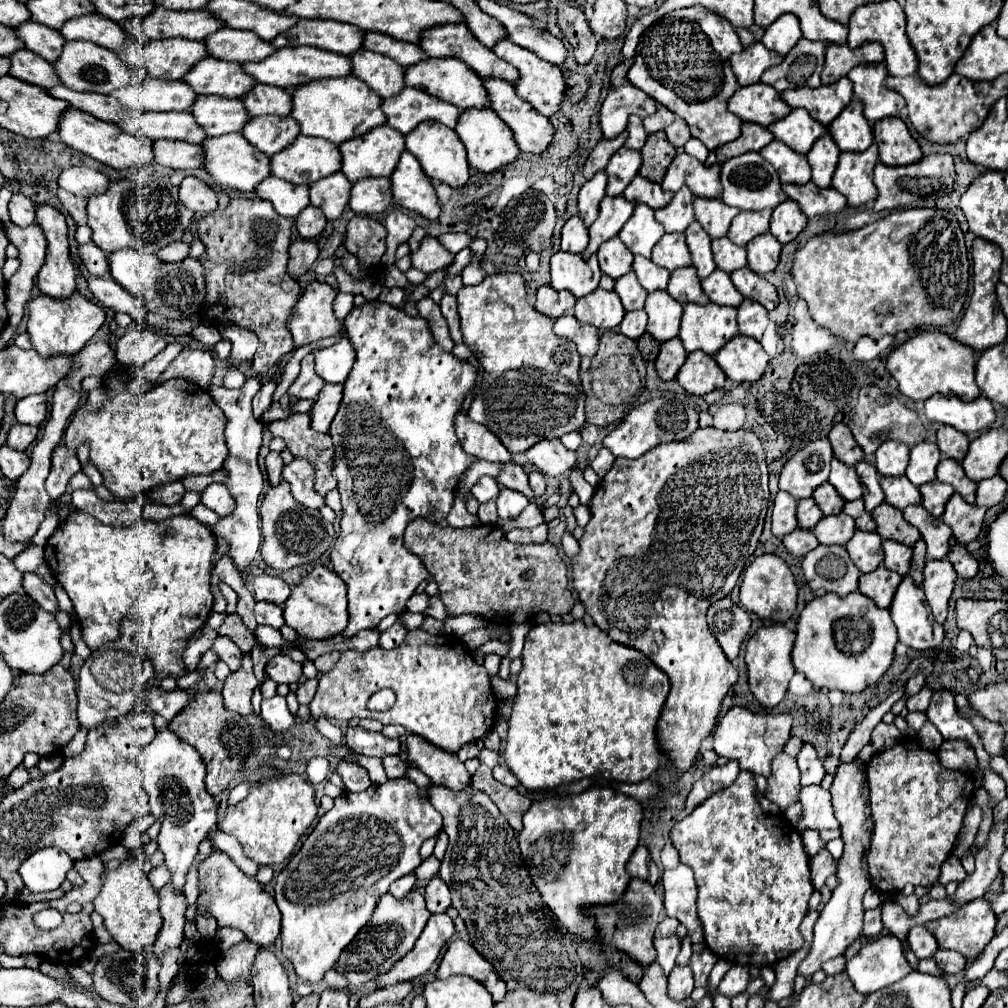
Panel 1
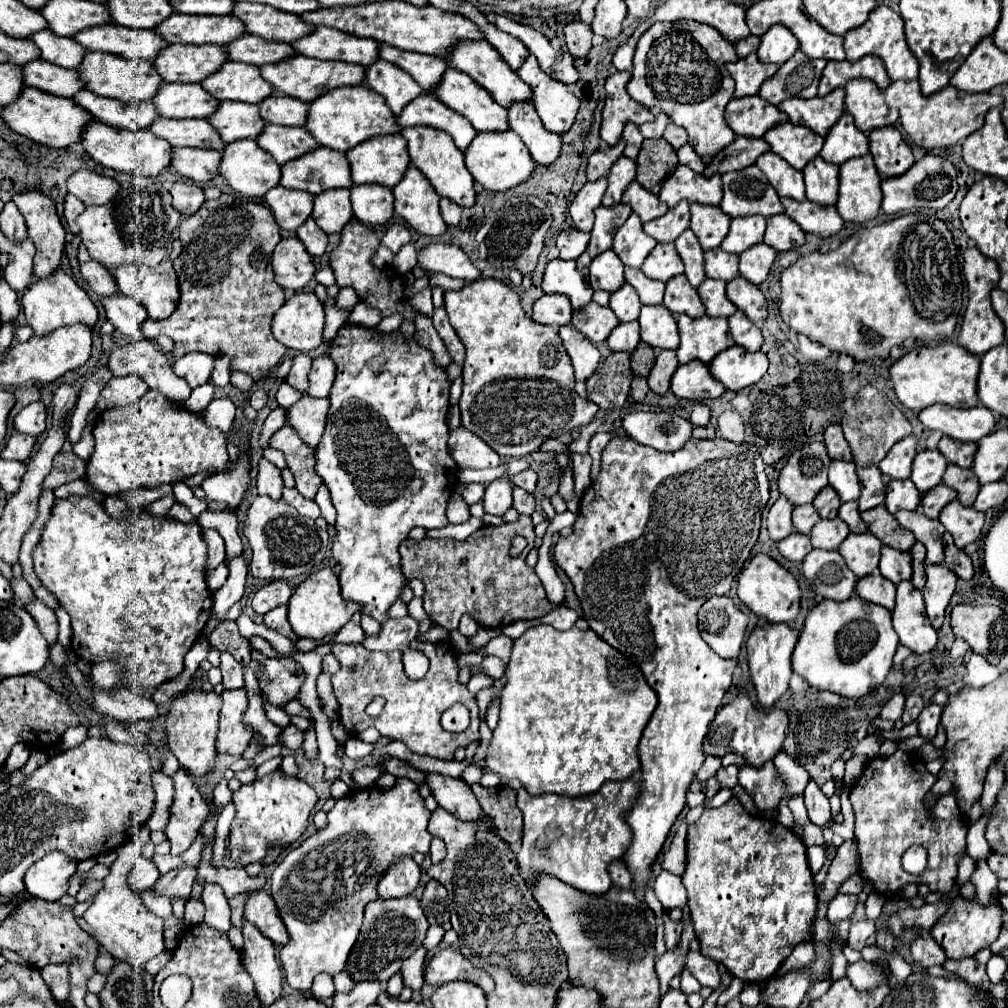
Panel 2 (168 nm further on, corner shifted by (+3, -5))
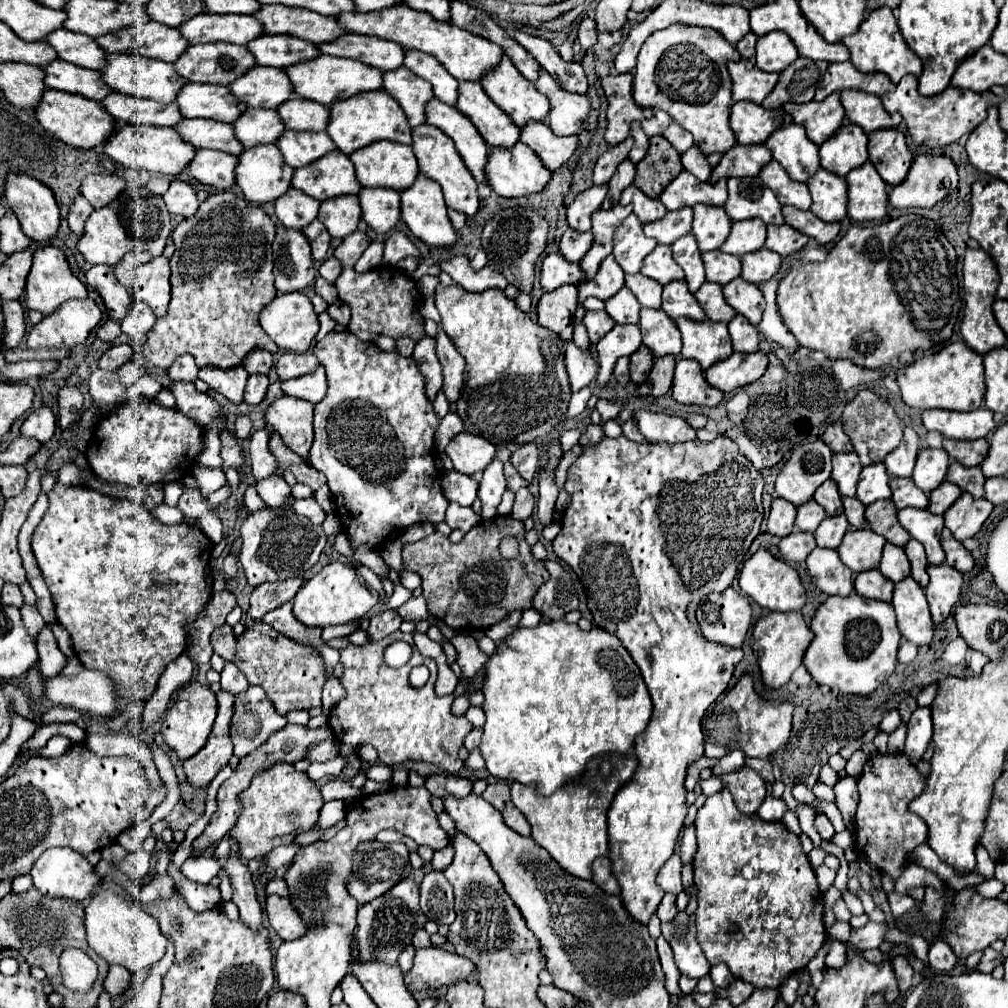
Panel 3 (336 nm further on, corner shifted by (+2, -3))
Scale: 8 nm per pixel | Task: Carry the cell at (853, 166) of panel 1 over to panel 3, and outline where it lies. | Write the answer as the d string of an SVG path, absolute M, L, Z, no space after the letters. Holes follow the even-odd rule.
M868 161L846 175L848 217L854 221L880 221L888 213L886 183Z

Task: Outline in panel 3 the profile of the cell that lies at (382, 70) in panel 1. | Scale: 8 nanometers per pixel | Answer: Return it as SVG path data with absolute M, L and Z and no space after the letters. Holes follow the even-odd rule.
M400 67L384 73L384 91L400 103L412 127L426 123L426 103L434 97L428 81L420 79L410 69Z

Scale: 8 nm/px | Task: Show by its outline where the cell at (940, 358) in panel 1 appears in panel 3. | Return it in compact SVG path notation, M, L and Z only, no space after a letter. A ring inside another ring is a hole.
M964 341L946 345L936 355L916 359L912 365L898 371L898 385L906 405L914 409L950 409L972 411L982 405L984 399L984 367L982 355L972 351Z

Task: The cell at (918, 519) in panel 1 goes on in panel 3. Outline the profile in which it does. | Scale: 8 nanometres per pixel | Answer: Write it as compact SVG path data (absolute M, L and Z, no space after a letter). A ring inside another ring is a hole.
M906 507L898 511L898 519L900 525L924 545L928 563L932 565L944 563L944 551L940 547L940 531L944 529L944 519L940 515L934 515L928 509Z

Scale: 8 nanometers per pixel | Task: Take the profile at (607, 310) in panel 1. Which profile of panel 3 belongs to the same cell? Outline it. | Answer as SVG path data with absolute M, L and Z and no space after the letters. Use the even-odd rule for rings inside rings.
M586 311L584 325L588 329L590 343L596 345L616 323L610 319L610 315L606 311Z

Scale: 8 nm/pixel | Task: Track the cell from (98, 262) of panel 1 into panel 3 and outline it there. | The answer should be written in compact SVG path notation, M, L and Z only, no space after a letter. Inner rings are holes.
M94 265L88 273L86 273L86 281L90 287L94 287L104 303L106 303L106 311L108 311L108 317L112 321L122 321L126 317L126 311L132 303L132 297L130 293L126 291L126 287L122 287L118 283L118 279L114 277L114 271L112 267L108 265Z

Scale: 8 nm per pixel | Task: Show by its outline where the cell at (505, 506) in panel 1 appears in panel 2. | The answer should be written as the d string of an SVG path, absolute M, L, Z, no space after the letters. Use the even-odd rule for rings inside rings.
M497 479L487 485L485 497L483 497L485 511L491 515L505 515L507 509L513 505L511 497L511 483L507 479Z

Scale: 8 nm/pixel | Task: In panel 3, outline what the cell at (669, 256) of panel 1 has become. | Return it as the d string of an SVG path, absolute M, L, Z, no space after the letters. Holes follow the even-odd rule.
M656 245L656 249L644 259L640 273L654 279L654 281L658 281L660 285L684 279L684 271L674 261L672 249L668 245Z

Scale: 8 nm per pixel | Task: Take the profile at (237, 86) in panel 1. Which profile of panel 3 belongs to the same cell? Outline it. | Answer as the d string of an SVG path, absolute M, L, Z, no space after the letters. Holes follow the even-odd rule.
M260 65L246 71L228 87L248 107L266 107L266 109L276 109L278 105L288 101L294 93L294 87L284 69Z

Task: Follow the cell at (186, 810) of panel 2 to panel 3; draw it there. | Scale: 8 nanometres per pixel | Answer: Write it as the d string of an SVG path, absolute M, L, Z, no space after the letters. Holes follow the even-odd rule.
M173 853L170 854L170 860L168 864L168 873L174 877L176 881L176 889L184 895L186 903L190 909L194 911L206 911L206 909L212 909L216 905L222 903L220 899L220 889L216 887L210 887L210 885L200 885L200 883L194 883L194 881L188 881L182 871L176 868L173 864Z

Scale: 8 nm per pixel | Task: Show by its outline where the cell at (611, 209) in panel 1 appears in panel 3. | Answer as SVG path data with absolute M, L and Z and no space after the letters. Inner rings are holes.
M616 205L610 211L598 209L592 215L592 235L594 235L594 245L592 249L584 255L584 259L580 261L580 267L584 271L584 279L582 281L590 281L596 273L600 263L612 253L612 239L614 239L614 231L616 227L632 213L632 207L622 207Z

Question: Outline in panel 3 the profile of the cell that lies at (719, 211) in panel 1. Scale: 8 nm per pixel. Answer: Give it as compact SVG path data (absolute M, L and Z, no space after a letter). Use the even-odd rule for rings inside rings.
M694 205L694 227L692 233L698 241L700 251L714 251L730 235L732 221L722 207L710 205Z

